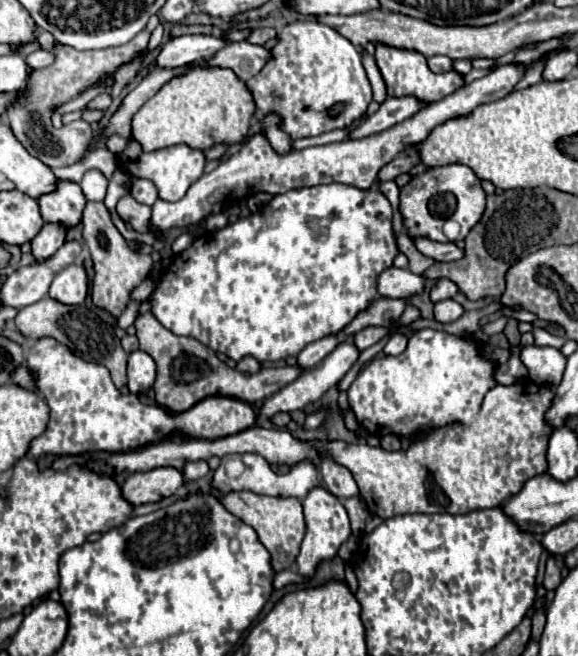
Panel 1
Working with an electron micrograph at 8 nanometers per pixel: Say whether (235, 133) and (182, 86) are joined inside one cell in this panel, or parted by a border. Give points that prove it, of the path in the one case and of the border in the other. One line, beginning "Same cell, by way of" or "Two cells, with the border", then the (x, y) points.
Same cell, by way of (222, 126), (196, 111)

